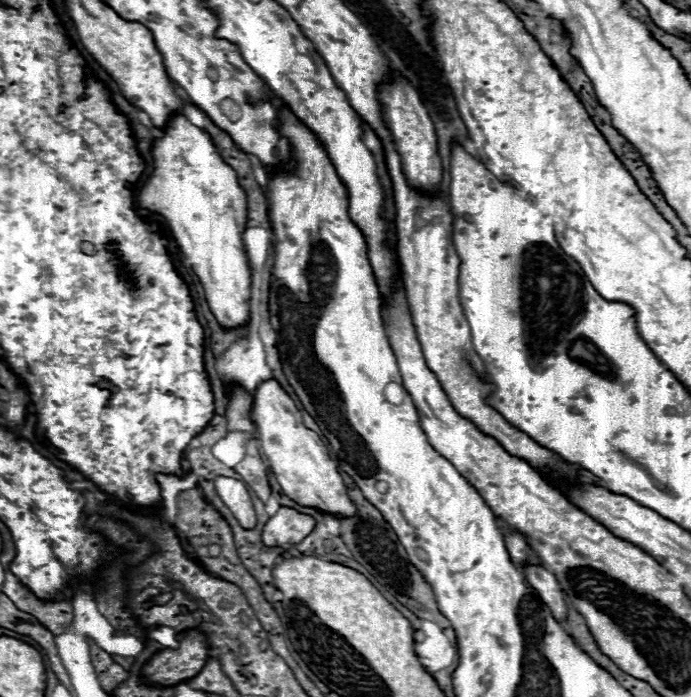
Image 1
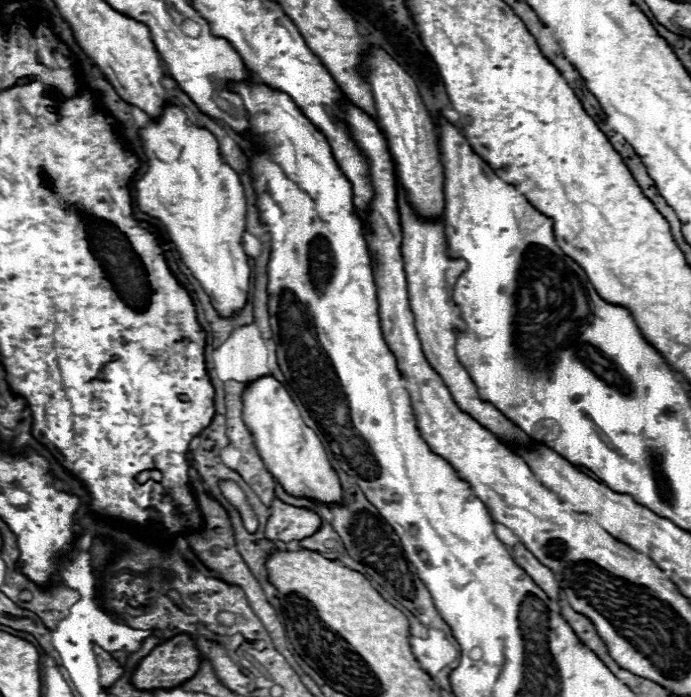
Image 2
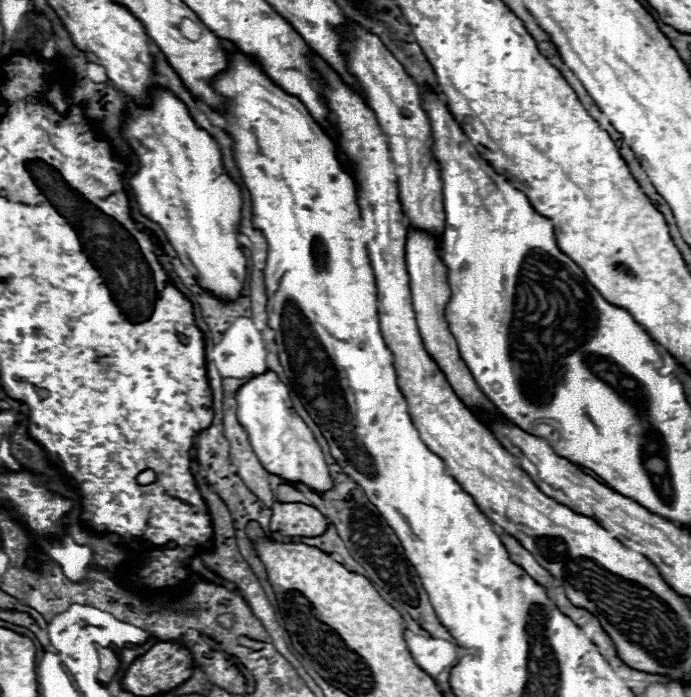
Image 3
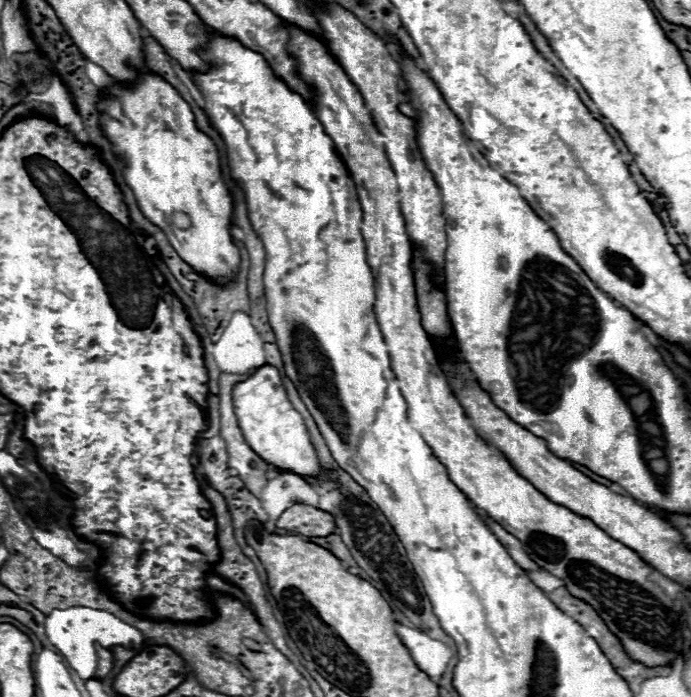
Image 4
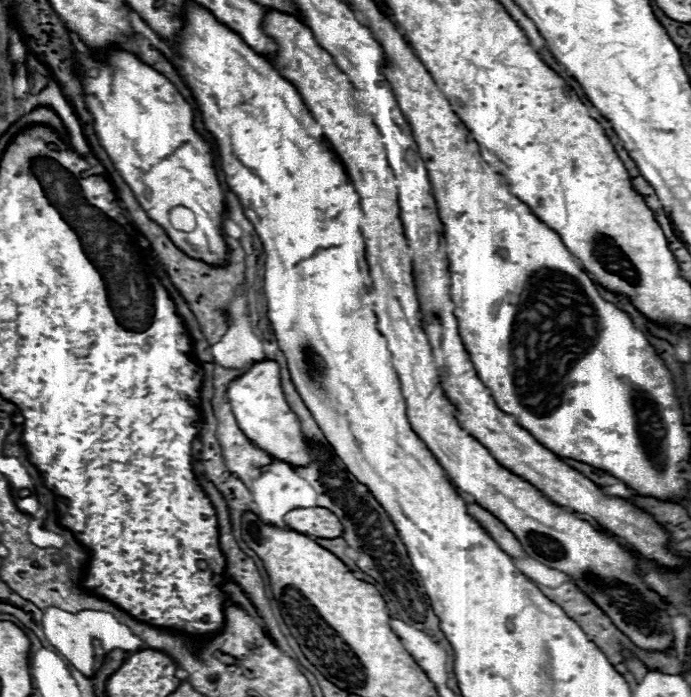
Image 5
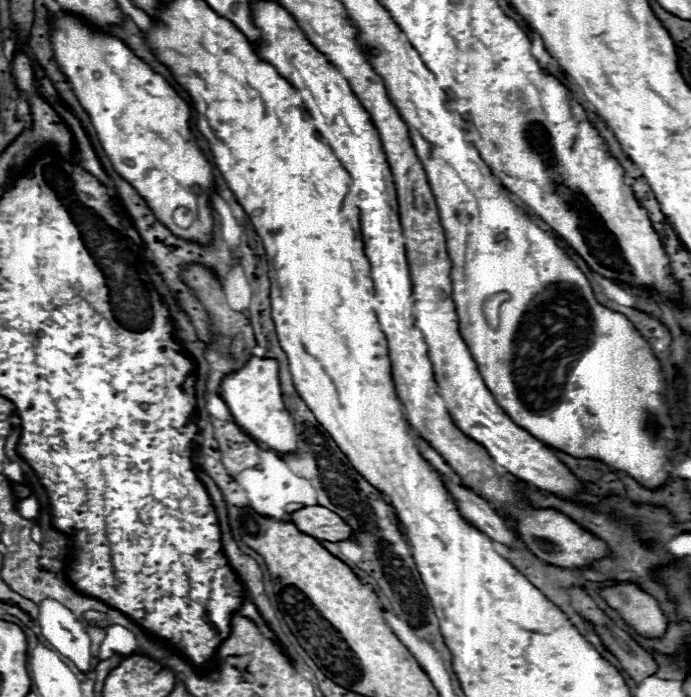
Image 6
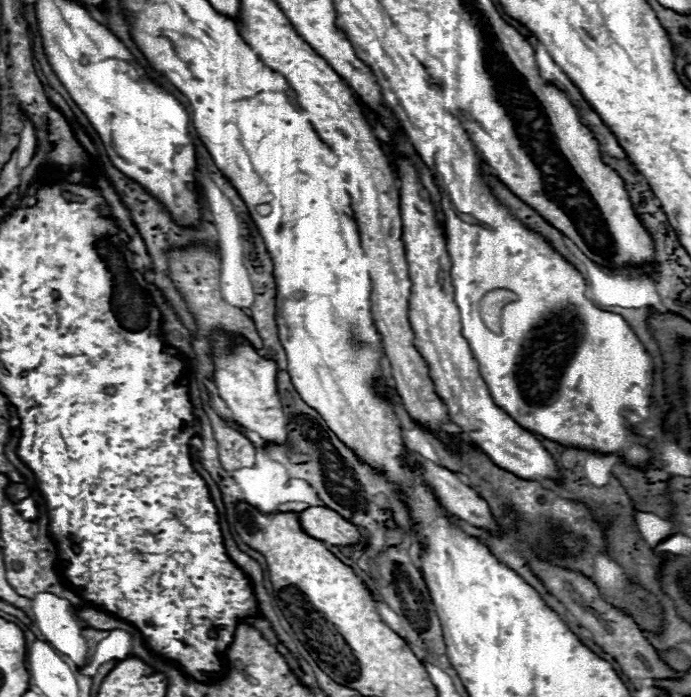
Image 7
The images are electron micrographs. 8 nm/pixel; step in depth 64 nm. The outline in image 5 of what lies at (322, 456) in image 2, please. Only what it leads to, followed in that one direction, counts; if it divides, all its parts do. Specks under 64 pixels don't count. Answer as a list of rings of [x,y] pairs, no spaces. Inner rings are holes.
[[[274,360],[256,362],[256,366],[252,366],[246,374],[230,382],[226,394],[240,430],[256,448],[264,450],[268,456],[290,466],[304,468],[310,464],[310,452],[302,436],[300,420],[284,398],[280,384],[280,370]]]

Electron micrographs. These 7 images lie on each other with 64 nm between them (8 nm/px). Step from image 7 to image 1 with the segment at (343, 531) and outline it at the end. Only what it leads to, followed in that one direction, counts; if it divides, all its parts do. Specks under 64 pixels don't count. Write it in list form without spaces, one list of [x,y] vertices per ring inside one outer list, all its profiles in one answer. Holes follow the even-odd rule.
[[[280,506],[276,516],[272,516],[262,530],[262,544],[268,548],[296,544],[312,532],[314,524],[316,522],[312,516],[306,516],[292,508]]]

